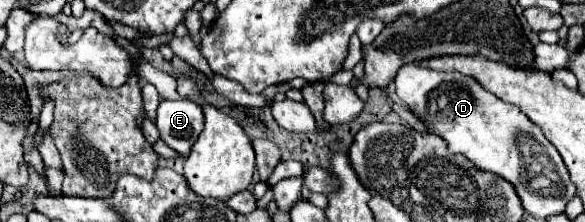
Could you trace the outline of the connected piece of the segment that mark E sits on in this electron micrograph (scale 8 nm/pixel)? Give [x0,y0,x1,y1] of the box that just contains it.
[157,100,203,156]

